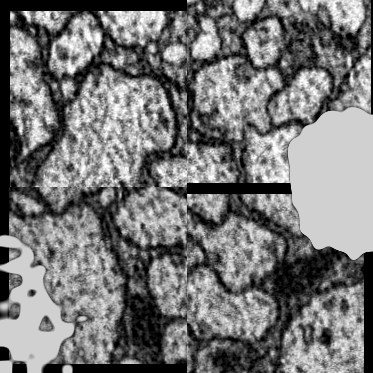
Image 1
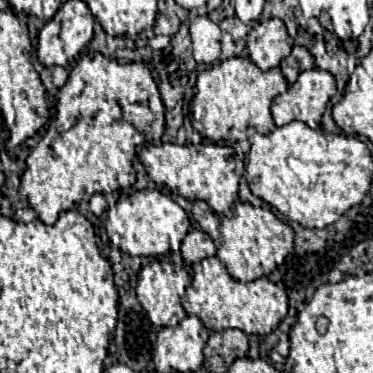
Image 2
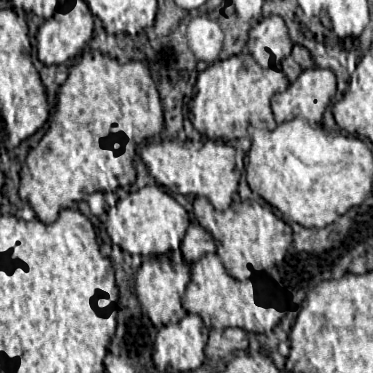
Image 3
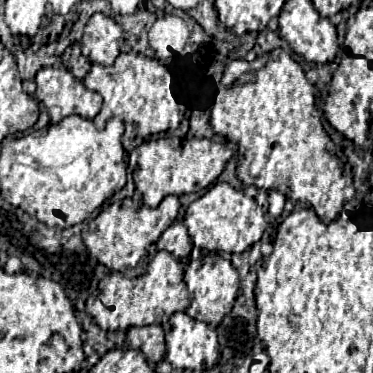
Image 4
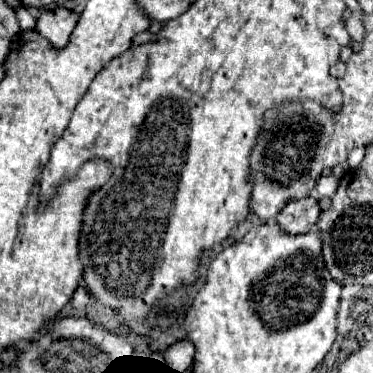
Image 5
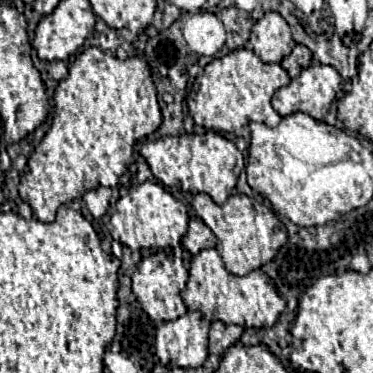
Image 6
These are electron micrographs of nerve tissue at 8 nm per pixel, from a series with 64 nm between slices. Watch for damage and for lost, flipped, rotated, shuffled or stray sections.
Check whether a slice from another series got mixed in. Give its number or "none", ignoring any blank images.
5

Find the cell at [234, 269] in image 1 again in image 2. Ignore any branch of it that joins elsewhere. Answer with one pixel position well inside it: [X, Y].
[251, 242]

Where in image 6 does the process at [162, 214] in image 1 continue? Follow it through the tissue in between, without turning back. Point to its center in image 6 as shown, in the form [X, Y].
[148, 218]

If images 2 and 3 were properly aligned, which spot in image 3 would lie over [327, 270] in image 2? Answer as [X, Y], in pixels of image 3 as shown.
[327, 270]

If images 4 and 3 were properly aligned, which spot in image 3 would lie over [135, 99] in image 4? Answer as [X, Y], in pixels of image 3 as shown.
[237, 99]

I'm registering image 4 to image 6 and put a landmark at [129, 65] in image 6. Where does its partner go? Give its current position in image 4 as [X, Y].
[243, 65]

